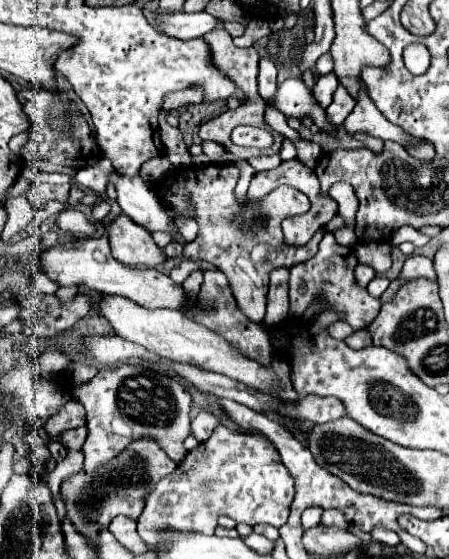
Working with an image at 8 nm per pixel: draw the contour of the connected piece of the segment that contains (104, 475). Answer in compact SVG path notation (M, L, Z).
M142 438L140 442L132 442L124 454L118 454L108 466L96 470L96 474L78 472L62 482L62 494L66 500L66 512L74 526L92 540L92 534L100 530L100 526L108 526L110 518L118 514L126 514L138 518L142 512L142 498L152 490L152 486L164 476L170 474L176 464L164 454L156 442Z

